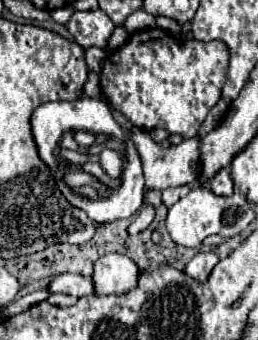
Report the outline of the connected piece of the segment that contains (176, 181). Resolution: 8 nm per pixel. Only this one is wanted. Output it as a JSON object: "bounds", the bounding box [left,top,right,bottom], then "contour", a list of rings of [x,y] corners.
{"bounds":[132,129,202,191],"contour":[[[134,129],[132,141],[136,143],[138,155],[142,159],[144,177],[146,177],[146,189],[160,189],[160,191],[164,191],[168,187],[182,187],[182,185],[192,185],[194,181],[198,181],[200,171],[202,171],[202,163],[200,163],[202,137],[200,135],[196,135],[192,139],[184,139],[180,145],[172,145],[172,147],[164,149],[158,143],[154,143],[146,131]]]}

